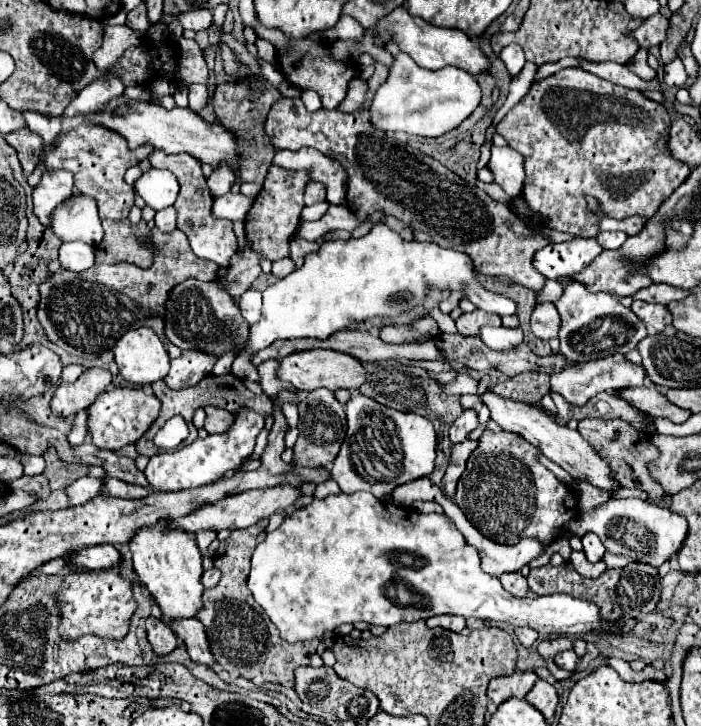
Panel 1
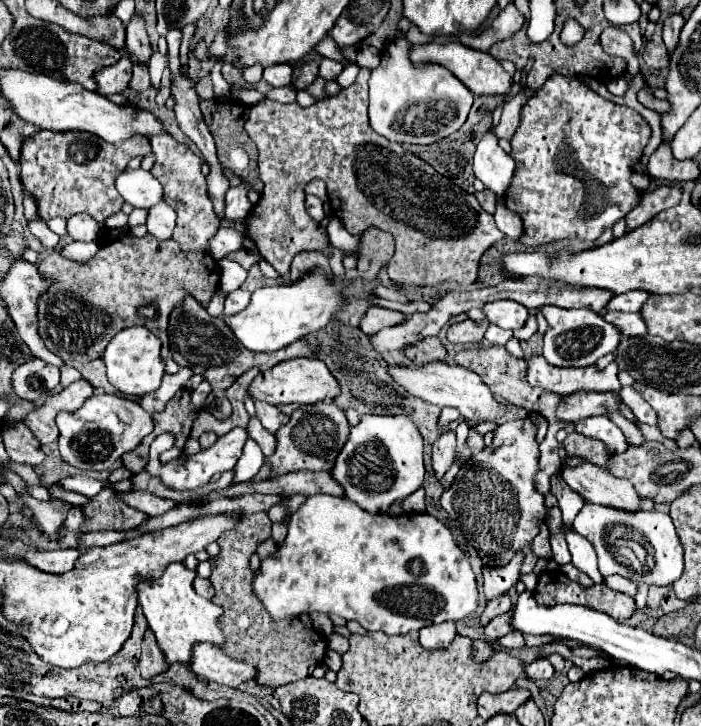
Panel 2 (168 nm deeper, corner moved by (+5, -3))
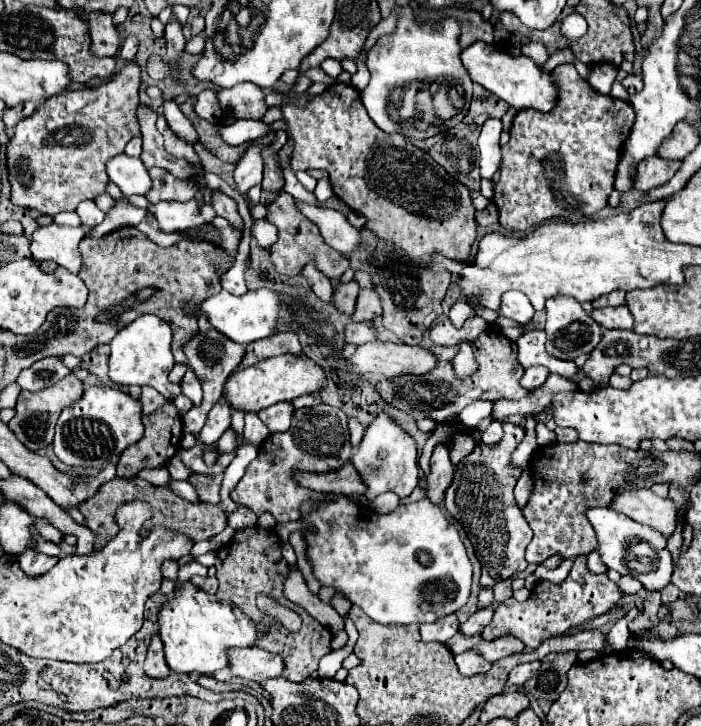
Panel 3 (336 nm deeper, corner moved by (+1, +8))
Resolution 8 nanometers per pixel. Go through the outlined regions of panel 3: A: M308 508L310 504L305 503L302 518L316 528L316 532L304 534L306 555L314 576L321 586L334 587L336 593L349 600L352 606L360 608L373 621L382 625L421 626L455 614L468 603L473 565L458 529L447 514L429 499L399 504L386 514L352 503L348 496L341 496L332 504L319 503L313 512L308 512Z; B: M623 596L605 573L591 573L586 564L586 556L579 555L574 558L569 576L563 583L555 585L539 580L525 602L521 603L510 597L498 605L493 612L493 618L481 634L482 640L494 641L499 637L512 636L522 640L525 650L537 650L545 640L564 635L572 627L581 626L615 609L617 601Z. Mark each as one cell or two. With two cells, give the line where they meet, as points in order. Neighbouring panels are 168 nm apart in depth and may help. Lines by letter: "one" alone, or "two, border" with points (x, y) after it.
A: one
B: one

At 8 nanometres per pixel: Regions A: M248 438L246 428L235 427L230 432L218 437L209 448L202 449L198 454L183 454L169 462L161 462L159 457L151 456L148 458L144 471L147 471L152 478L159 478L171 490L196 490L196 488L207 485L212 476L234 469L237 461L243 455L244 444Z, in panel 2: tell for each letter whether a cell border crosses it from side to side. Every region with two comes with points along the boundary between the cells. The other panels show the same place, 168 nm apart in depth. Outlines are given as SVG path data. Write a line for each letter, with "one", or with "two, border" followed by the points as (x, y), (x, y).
A: one

